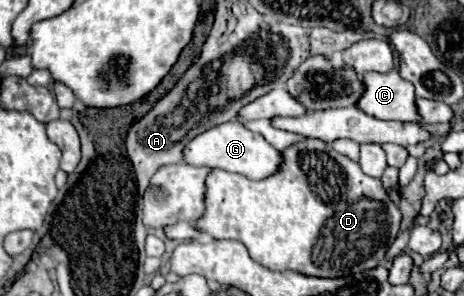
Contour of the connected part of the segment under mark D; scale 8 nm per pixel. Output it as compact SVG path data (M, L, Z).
M304 139L300 145L292 145L282 153L284 153L284 165L280 167L280 173L276 173L272 177L266 177L262 181L250 181L248 177L238 175L238 173L212 169L212 173L206 179L206 213L196 223L196 227L202 233L206 233L206 235L210 235L214 239L238 239L238 241L242 241L246 245L250 257L256 263L260 263L262 267L270 269L270 271L296 271L296 273L302 273L302 275L308 275L308 277L338 279L338 277L348 277L348 275L354 275L354 273L360 273L360 271L366 271L366 269L374 269L384 259L388 247L396 239L396 235L400 231L400 219L402 219L402 215L398 211L398 205L394 201L388 201L388 195L384 193L380 181L374 179L374 177L364 175L358 163L354 163L348 157L336 153L328 143L324 143L320 139Z

